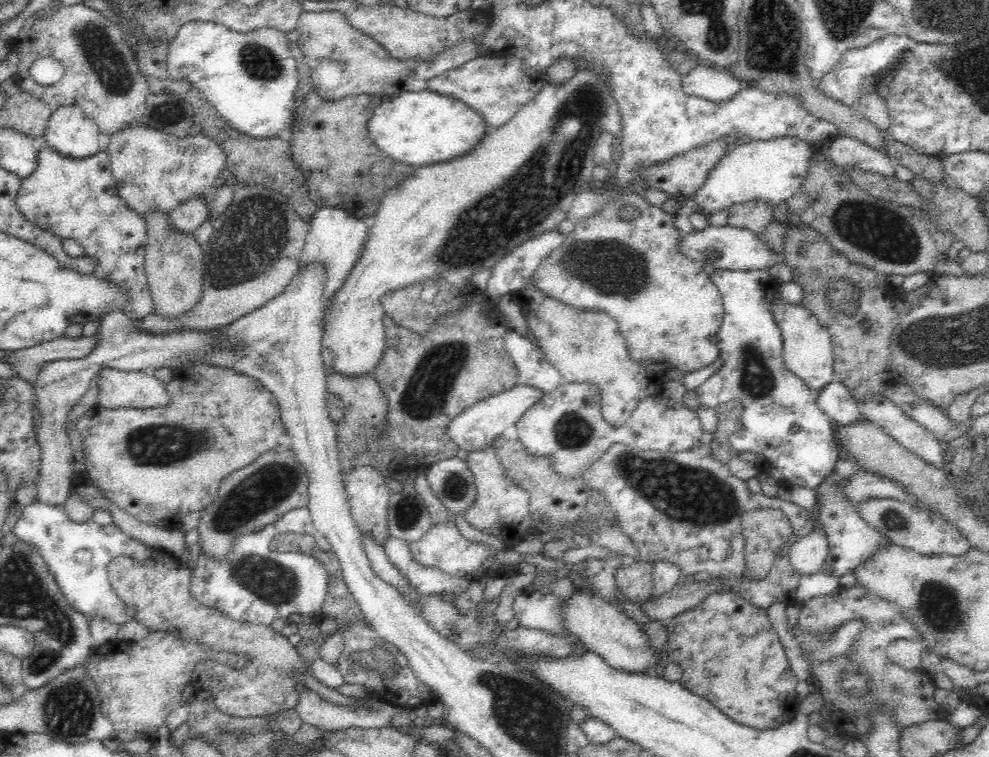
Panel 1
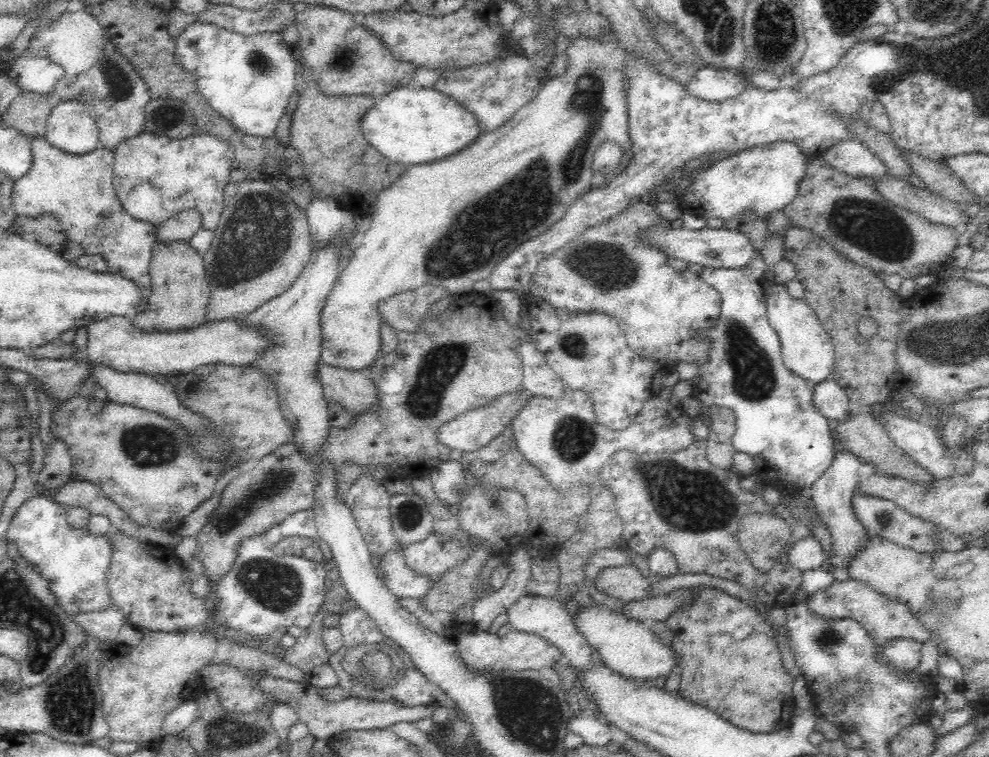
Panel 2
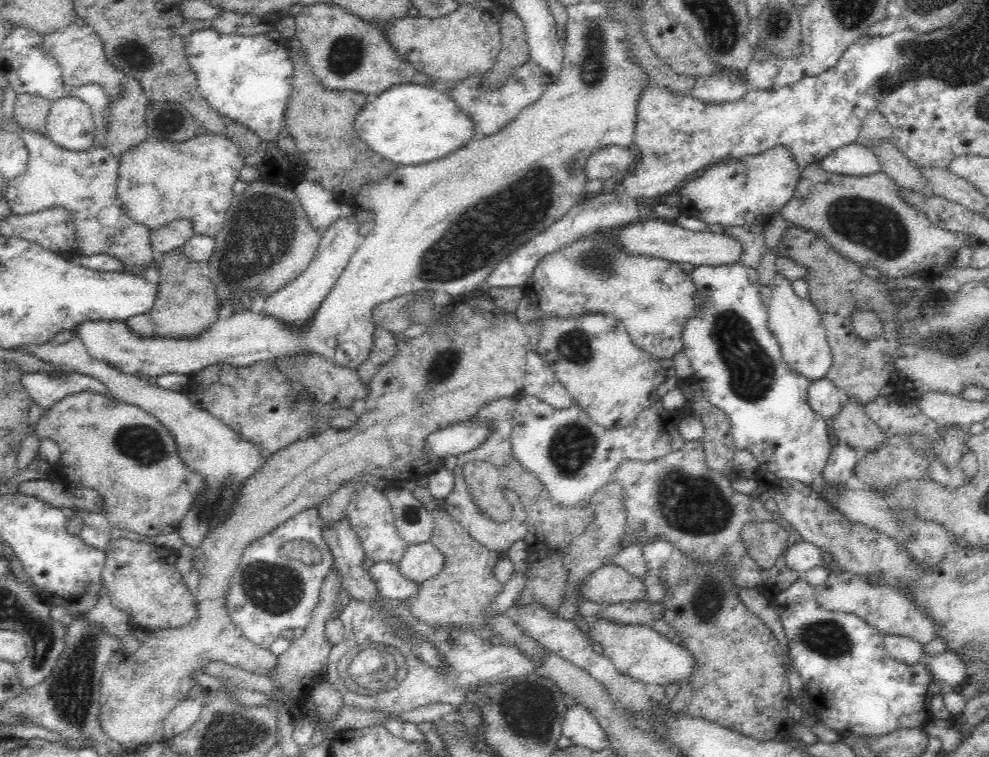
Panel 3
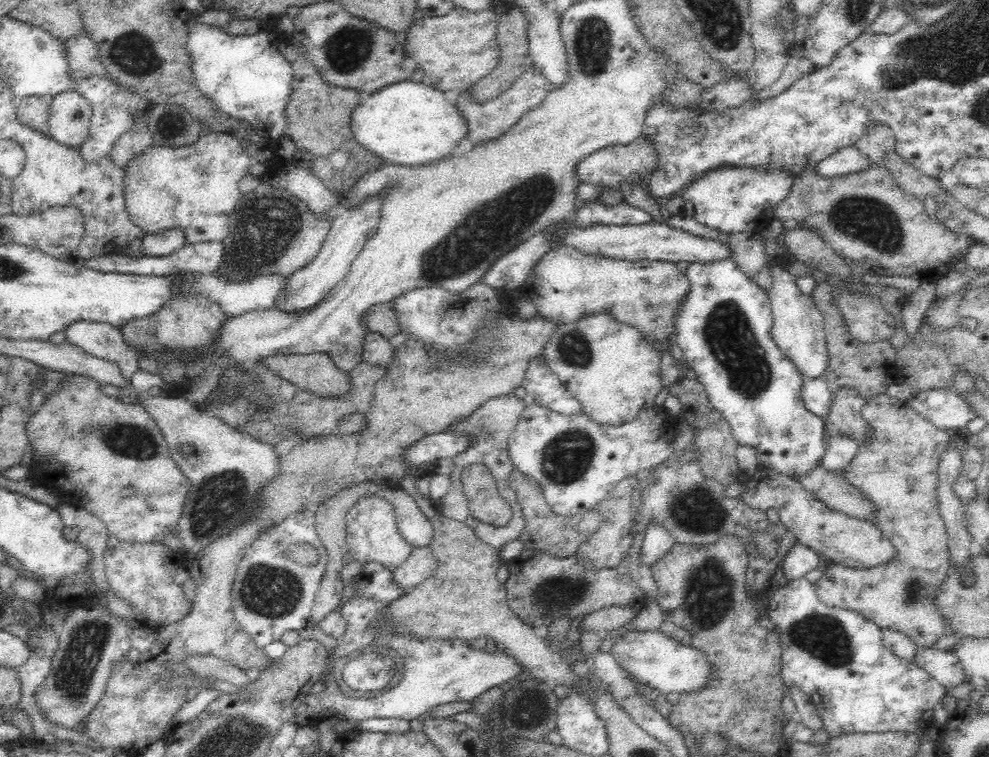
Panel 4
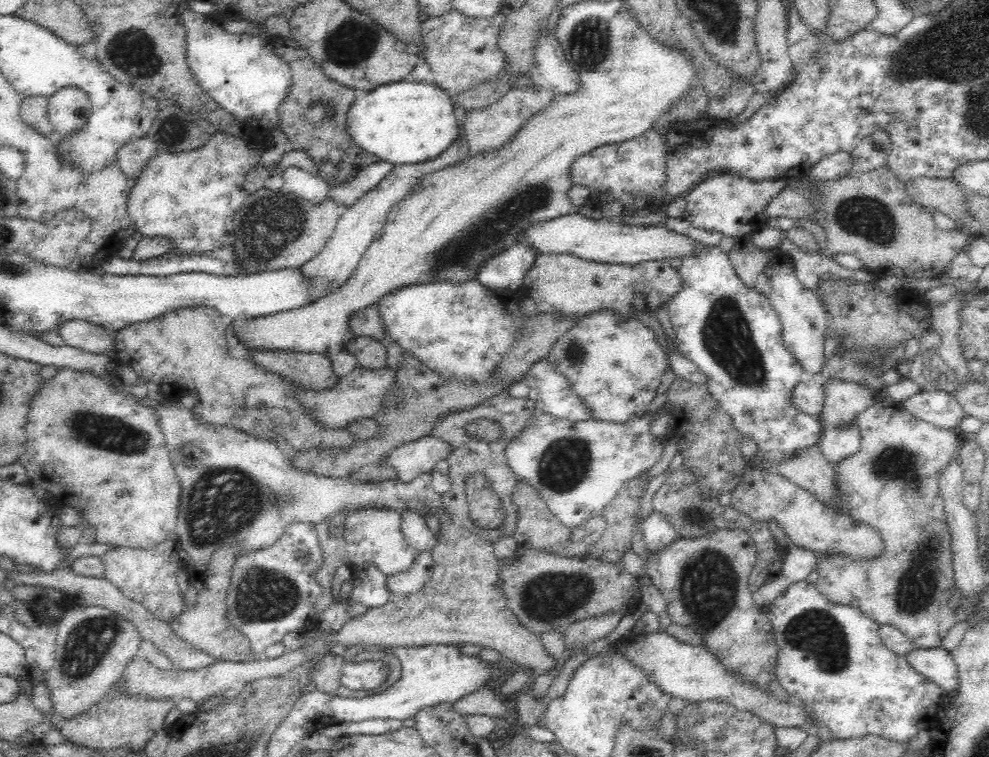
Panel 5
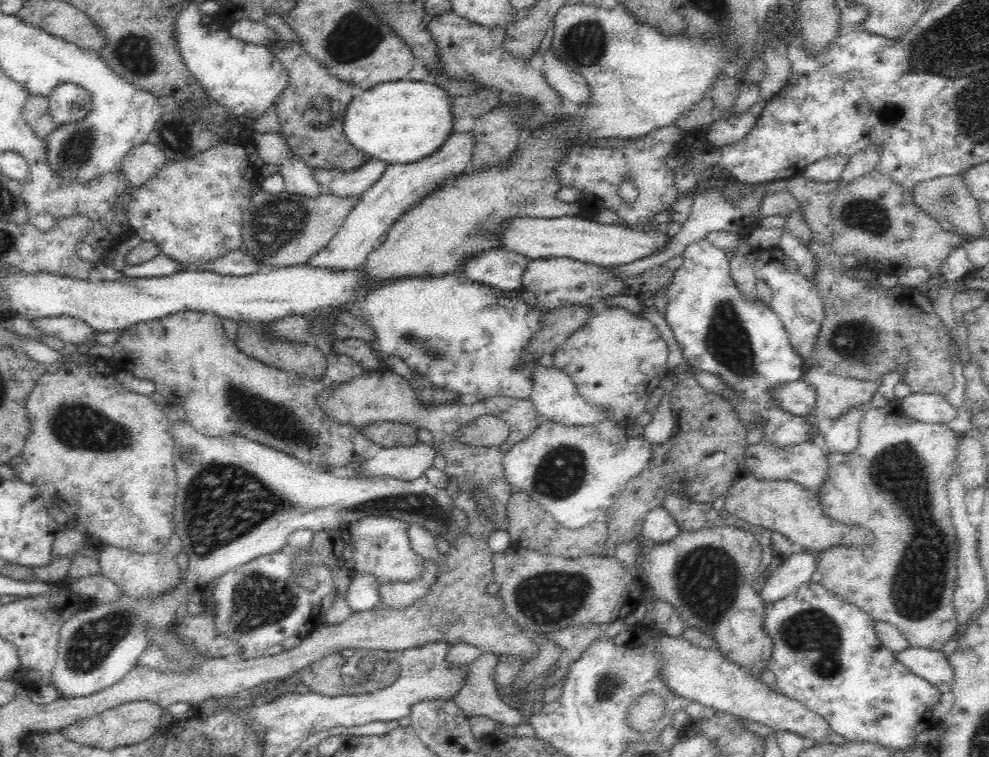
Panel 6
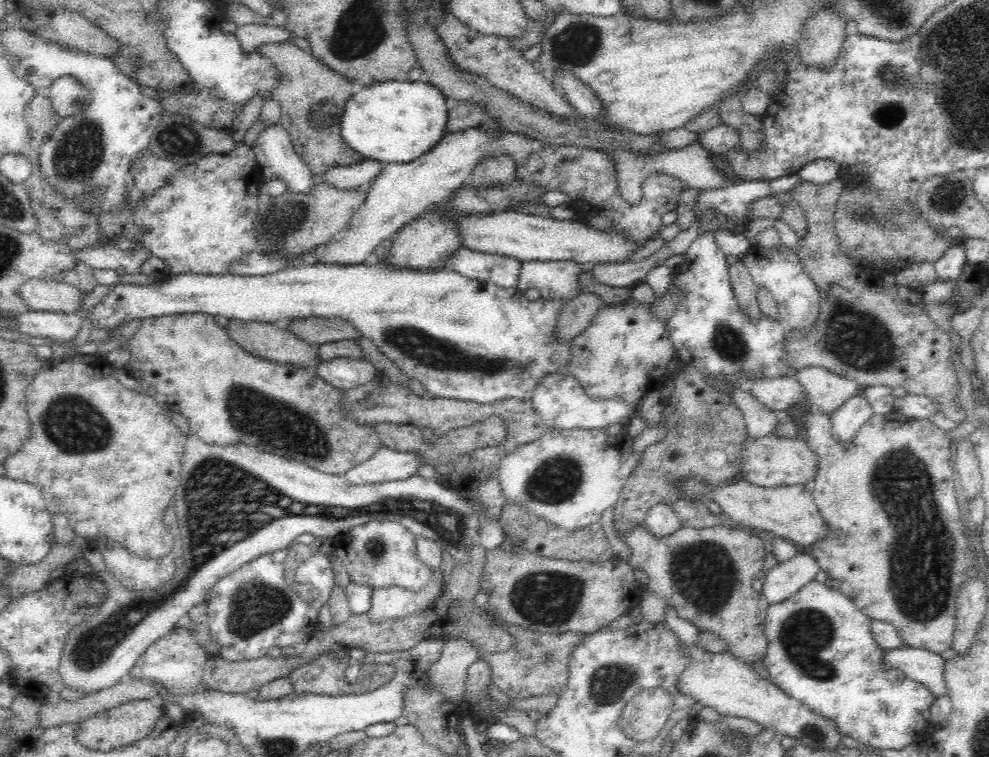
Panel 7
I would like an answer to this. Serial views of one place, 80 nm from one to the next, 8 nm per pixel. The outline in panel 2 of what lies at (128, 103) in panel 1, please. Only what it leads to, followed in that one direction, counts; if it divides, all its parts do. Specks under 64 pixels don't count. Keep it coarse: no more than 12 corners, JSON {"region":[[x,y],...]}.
{"region":[[64,11],[30,40],[63,70],[112,151],[145,132],[151,96],[96,17]]}

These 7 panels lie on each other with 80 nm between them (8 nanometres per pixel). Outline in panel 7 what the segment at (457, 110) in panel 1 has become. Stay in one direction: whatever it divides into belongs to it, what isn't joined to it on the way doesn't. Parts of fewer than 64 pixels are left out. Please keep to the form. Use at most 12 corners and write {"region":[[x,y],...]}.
{"region":[[422,81],[354,92],[341,137],[406,163],[445,135],[446,96]]}

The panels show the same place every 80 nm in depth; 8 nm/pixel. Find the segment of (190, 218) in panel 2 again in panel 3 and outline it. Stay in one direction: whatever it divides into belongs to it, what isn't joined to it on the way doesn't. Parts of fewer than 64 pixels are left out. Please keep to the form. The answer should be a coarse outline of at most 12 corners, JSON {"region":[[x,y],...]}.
{"region":[[175,220],[151,231],[154,259],[182,249],[192,221]]}

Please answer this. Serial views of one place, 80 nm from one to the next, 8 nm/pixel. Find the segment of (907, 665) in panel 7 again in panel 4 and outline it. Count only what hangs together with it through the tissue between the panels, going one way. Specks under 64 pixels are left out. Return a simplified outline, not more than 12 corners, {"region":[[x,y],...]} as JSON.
{"region":[[920,647],[912,663],[945,689],[964,682],[952,651]]}

